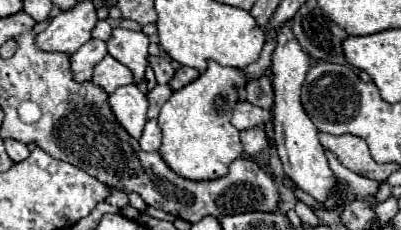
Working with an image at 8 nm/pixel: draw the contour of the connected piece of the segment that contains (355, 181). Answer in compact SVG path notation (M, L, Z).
M325 149L325 155L327 155L329 167L331 167L331 171L335 173L335 177L337 177L339 181L345 181L345 183L347 183L347 191L349 191L349 193L353 193L353 195L357 195L357 197L369 197L369 195L375 195L375 193L377 193L377 189L379 189L379 183L377 183L377 181L371 181L371 179L367 179L367 177L361 177L361 175L349 171L347 167L343 167L343 165L339 163L339 159L337 159L329 149Z

